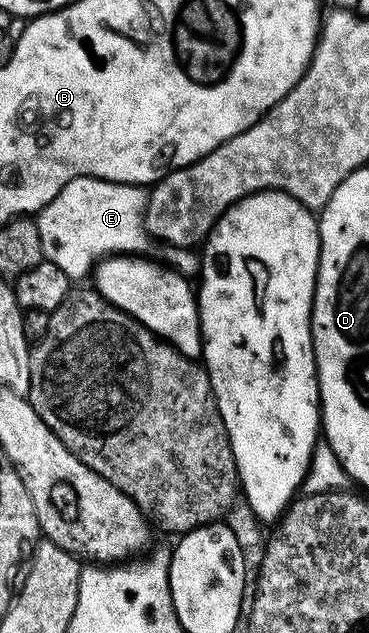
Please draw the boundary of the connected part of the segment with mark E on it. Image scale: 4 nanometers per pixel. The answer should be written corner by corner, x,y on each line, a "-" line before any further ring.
84,175
67,183
35,216
38,225
38,237
42,239
42,253
47,262
58,265
69,280
76,281
84,274
91,272
97,262
113,253
132,253
146,236
146,212
148,209
149,192
135,183
111,183
105,179
92,179

